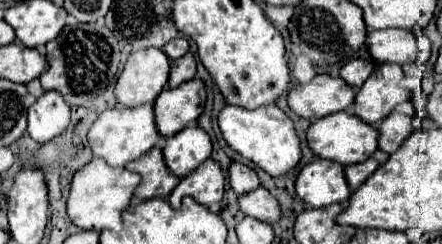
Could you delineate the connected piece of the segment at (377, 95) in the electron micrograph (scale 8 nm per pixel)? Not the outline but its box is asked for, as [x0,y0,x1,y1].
[355,63,411,125]

